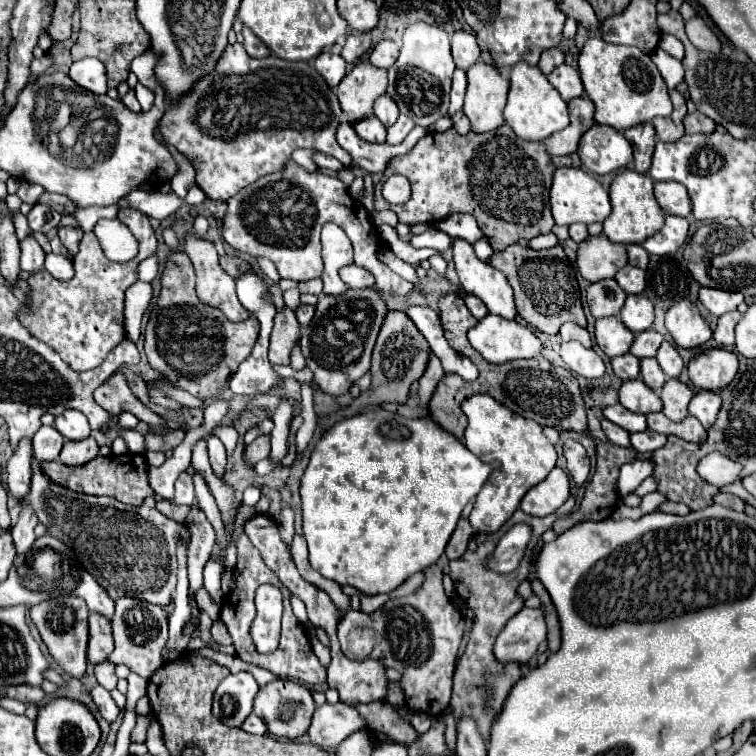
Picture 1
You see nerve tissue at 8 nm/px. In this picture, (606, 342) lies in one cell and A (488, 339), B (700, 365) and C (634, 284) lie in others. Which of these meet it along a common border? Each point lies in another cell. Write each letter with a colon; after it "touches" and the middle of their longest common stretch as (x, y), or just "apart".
A: apart
B: apart
C: apart

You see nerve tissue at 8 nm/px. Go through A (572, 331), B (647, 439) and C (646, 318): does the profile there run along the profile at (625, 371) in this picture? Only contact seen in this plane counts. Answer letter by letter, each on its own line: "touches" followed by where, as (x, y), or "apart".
A: apart
B: apart
C: apart

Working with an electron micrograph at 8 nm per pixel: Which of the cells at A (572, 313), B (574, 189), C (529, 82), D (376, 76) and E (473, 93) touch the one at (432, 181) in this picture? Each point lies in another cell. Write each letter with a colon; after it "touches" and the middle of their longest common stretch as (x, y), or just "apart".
A: touches (507, 246)
B: touches (549, 198)
C: touches (521, 137)
D: apart
E: touches (486, 131)

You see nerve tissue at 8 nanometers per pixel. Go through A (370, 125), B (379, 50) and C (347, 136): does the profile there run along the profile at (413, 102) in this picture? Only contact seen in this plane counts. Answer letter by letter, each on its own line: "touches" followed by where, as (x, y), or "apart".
A: apart
B: touches (397, 57)
C: touches (422, 126)

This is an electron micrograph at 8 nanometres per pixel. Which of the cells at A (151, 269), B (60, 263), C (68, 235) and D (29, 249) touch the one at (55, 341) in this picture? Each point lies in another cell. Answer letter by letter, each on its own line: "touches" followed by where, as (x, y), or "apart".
A: touches (139, 264)
B: touches (62, 279)
C: touches (78, 244)
D: touches (35, 272)

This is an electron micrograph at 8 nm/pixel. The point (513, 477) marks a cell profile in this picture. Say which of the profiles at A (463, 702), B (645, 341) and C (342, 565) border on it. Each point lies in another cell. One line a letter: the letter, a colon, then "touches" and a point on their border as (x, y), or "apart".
A: touches (499, 528)
B: apart
C: touches (482, 462)

